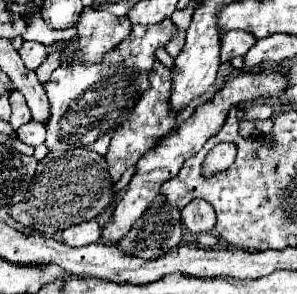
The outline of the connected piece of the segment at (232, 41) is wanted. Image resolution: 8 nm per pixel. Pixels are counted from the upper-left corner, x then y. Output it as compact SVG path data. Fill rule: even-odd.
M241 30L227 32L221 42L221 62L229 62L235 56L243 56L255 42L257 38L251 32L241 32Z

